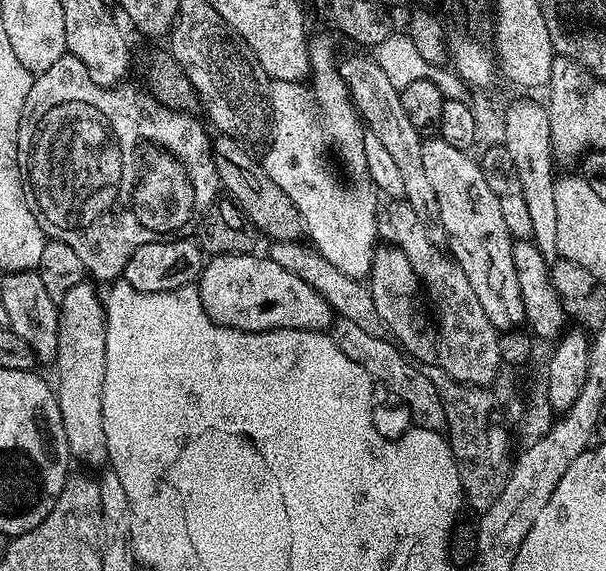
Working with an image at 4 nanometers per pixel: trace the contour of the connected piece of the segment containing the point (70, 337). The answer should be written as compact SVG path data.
M89 282L71 286L59 302L59 346L55 395L67 434L70 457L81 464L100 469L108 461L107 434L103 434L103 378L107 366L107 326L102 297Z

